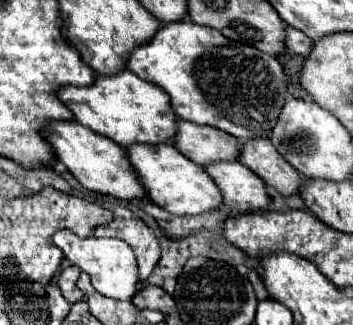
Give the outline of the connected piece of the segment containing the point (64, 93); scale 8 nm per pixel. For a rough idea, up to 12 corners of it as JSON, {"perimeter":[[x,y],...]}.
{"perimeter":[[129,69],[59,87],[75,121],[113,139],[167,143],[169,95]]}

